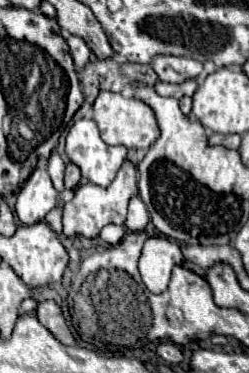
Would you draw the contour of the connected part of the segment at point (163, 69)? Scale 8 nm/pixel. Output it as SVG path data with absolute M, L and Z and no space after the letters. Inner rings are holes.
M156 56L150 66L158 74L158 80L170 84L182 84L186 80L196 80L202 74L202 62L184 56Z

